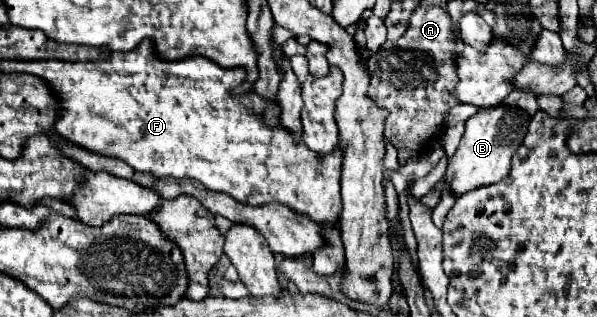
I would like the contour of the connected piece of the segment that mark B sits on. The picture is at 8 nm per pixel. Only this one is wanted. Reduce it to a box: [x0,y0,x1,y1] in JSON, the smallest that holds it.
[446,105,530,197]

